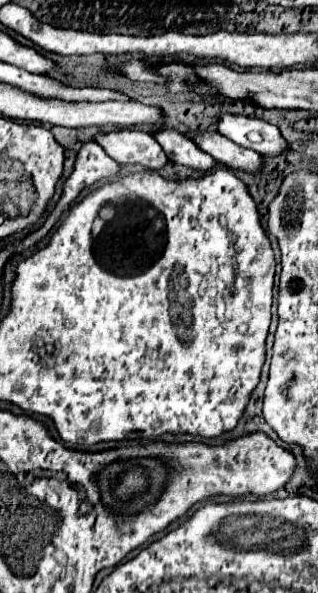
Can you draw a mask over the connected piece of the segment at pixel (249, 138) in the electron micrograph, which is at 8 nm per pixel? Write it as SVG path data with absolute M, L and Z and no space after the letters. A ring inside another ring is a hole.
M222 114L218 132L236 142L238 146L250 148L262 156L278 156L286 152L286 140L274 124L258 118Z

